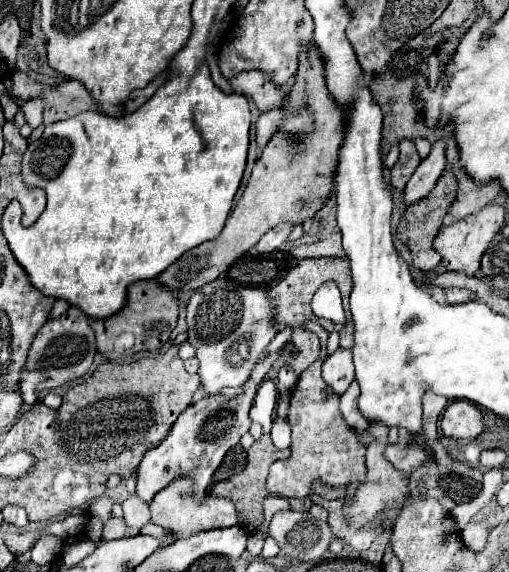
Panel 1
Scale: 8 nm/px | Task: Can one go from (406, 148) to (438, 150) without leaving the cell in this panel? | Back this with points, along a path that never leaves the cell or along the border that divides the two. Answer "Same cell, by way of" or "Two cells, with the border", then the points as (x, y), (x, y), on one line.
Two cells, with the border (402, 192), (405, 190), (408, 180), (413, 176), (413, 173), (415, 173), (417, 167), (419, 167), (422, 160)

